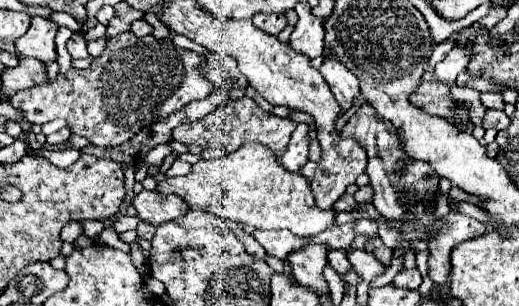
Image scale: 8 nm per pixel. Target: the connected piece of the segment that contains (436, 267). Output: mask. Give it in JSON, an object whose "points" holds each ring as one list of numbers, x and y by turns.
{"points":[[450,207,446,215,446,225,440,229,440,233,434,239,428,239,428,249,430,249,430,259,428,259,428,277,434,281,434,285,448,285,450,281,450,253,452,249,468,239,480,237,486,233,486,227,456,211,456,207]]}

